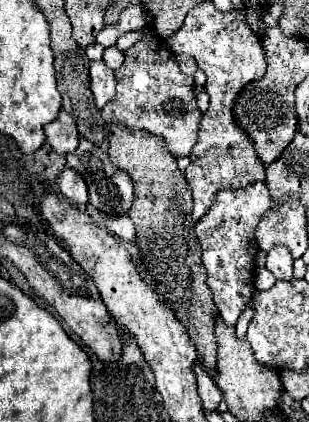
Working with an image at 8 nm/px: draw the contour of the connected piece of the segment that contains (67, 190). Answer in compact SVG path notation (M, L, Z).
M63 169L57 175L57 185L63 197L67 197L73 203L87 203L89 195L87 195L87 185L83 181L83 177L79 177L79 173L75 173L73 169Z

